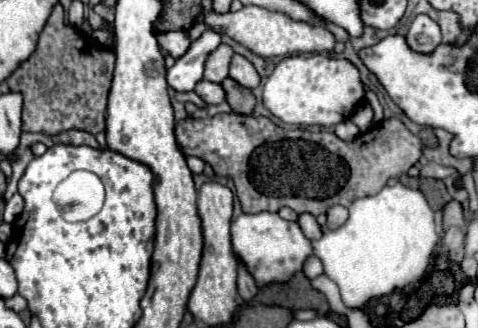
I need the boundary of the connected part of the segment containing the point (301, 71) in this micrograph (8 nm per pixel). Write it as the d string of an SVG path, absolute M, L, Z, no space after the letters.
M293 55L285 57L263 85L265 107L283 123L293 125L337 125L351 117L355 105L363 103L365 93L359 71L347 59L331 59L325 55Z

